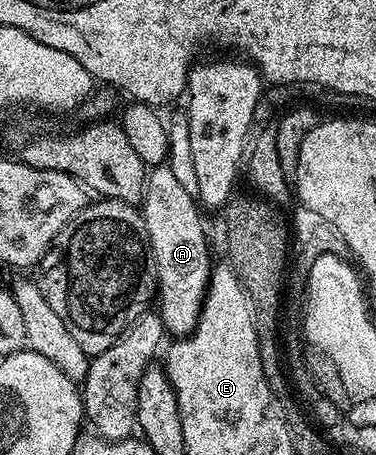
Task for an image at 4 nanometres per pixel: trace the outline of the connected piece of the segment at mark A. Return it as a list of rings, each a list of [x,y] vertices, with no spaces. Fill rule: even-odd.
[[[155,166],[148,171],[141,211],[155,266],[158,314],[163,319],[164,329],[172,337],[187,336],[195,329],[203,313],[203,300],[211,282],[213,259],[207,245],[207,232],[203,229],[204,213],[196,197],[181,187],[173,170],[166,166]]]

